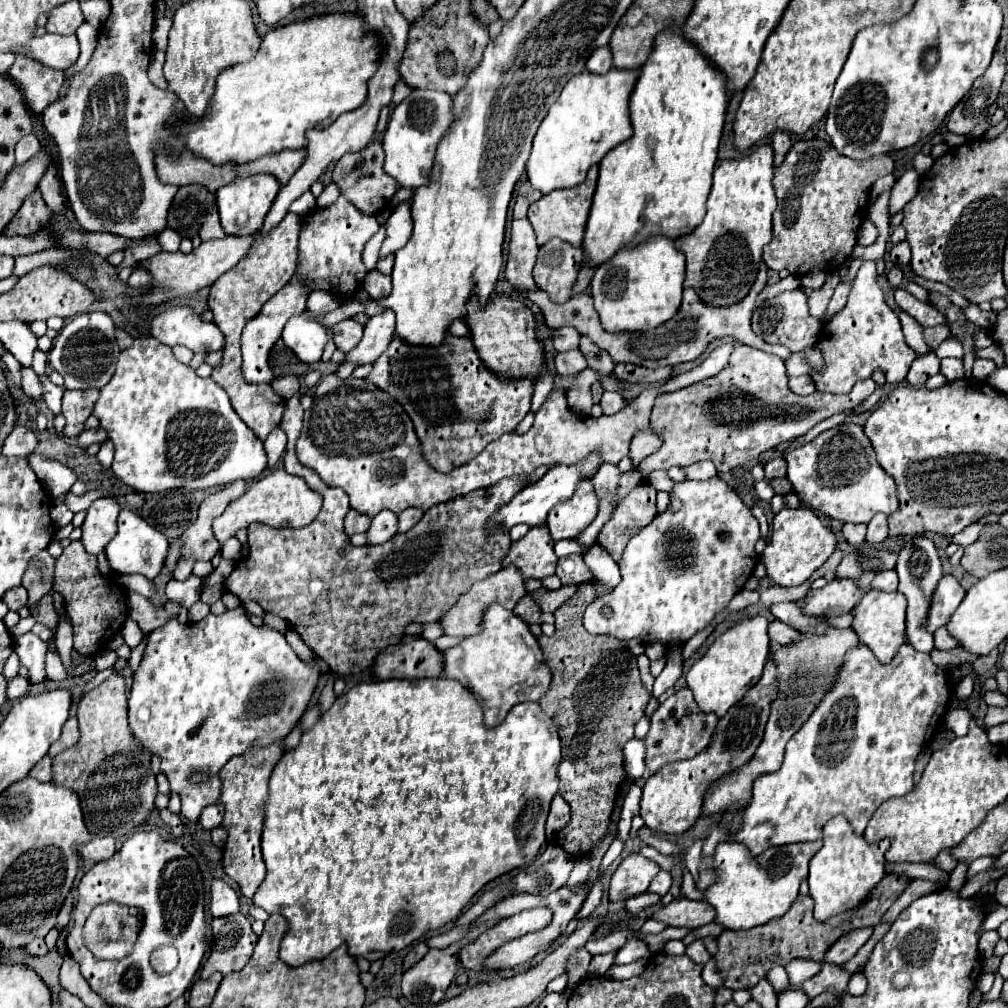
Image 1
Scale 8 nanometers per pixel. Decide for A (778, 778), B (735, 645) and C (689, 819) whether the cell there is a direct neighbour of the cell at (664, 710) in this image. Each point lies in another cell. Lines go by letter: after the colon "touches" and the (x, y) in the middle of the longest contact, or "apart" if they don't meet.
A: apart
B: touches (698, 705)
C: touches (691, 756)

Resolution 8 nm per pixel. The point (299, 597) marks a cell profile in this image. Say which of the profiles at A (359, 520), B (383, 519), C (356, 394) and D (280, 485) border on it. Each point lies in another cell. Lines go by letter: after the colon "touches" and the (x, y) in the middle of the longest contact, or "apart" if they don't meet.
A: touches (343, 524)
B: touches (382, 543)
C: touches (314, 470)
D: touches (308, 488)

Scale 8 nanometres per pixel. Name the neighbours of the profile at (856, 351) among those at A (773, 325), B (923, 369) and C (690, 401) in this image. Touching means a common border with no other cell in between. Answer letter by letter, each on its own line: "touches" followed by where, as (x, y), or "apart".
A: touches (818, 335)
B: touches (910, 367)
C: touches (818, 389)

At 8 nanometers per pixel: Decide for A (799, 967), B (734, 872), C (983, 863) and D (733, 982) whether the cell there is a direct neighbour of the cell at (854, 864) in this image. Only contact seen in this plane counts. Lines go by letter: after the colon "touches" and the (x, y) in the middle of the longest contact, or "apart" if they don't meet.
A: apart
B: touches (812, 857)
C: apart
D: touches (842, 911)

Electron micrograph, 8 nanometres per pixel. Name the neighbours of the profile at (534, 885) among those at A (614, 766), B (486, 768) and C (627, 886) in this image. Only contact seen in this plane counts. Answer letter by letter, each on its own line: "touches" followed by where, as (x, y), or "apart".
A: touches (564, 851)
B: touches (531, 862)
C: apart

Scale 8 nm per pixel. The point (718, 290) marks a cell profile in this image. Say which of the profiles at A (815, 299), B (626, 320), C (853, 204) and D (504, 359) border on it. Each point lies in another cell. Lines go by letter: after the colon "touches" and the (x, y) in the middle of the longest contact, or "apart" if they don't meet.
A: apart
B: touches (685, 261)
C: touches (772, 213)
D: apart

